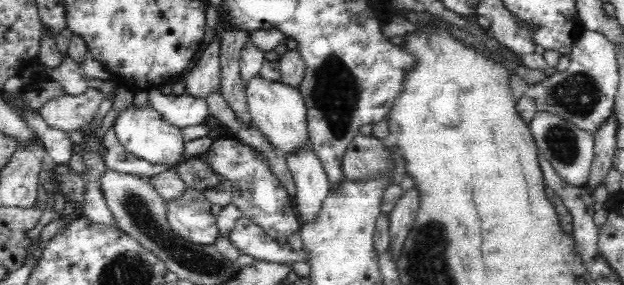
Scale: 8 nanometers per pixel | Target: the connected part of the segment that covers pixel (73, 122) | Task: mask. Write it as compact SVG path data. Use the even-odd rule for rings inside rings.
M89 87L80 95L65 94L47 100L37 111L53 129L60 129L67 134L85 132L104 99L105 95L99 88Z

